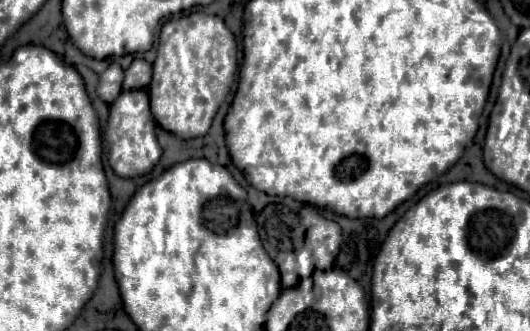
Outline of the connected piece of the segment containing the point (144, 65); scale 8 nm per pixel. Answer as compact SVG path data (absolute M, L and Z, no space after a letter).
M135 58L133 64L125 70L123 90L127 92L127 90L135 90L135 88L147 88L149 80L151 80L151 64L141 58Z

